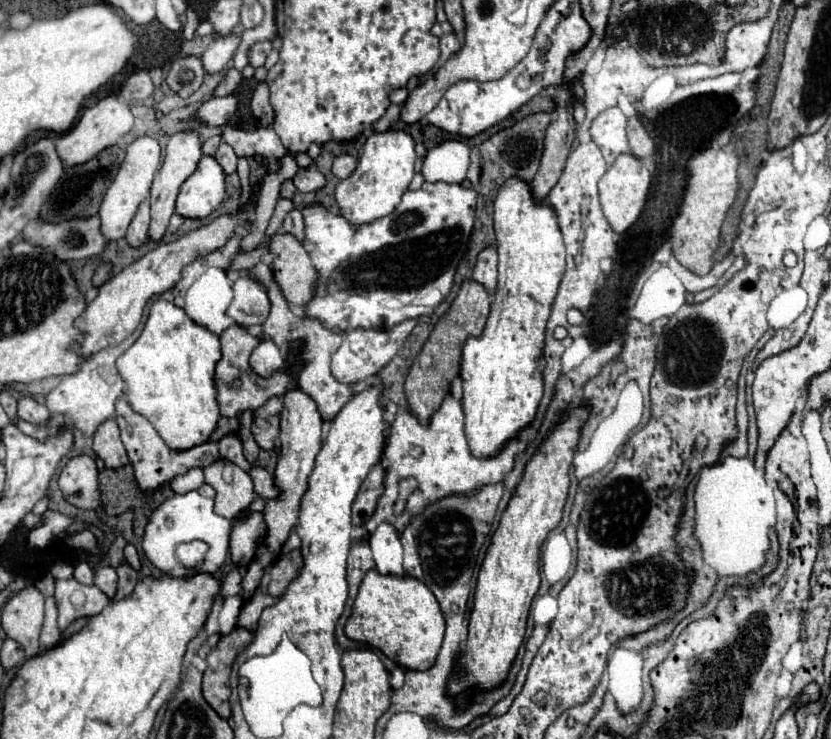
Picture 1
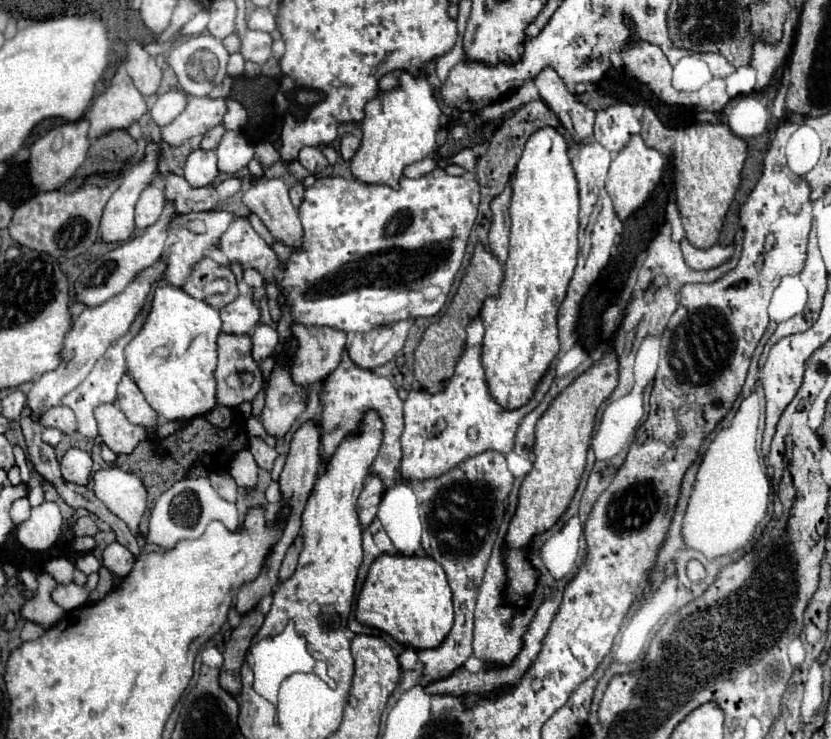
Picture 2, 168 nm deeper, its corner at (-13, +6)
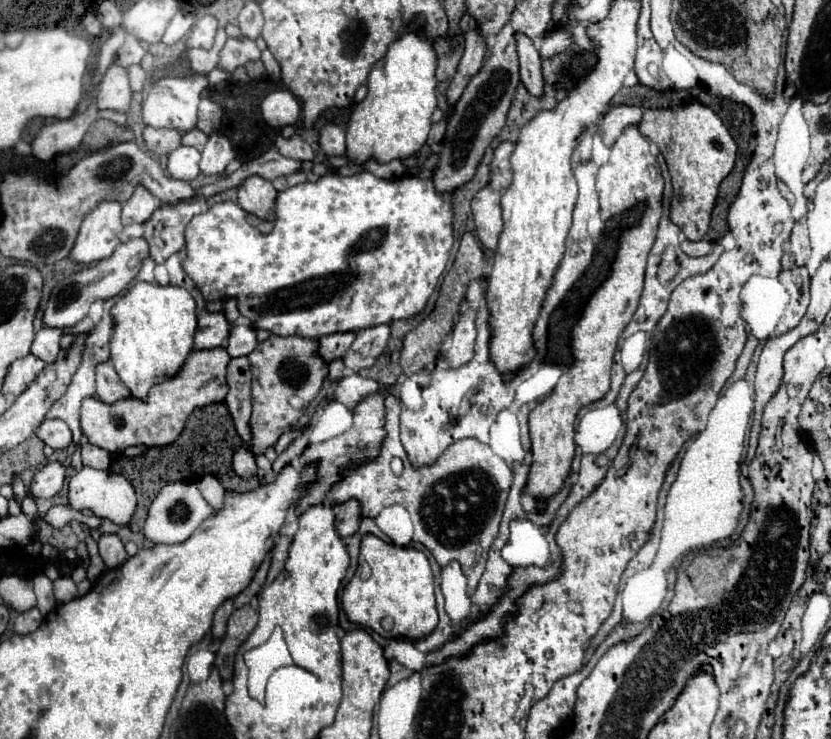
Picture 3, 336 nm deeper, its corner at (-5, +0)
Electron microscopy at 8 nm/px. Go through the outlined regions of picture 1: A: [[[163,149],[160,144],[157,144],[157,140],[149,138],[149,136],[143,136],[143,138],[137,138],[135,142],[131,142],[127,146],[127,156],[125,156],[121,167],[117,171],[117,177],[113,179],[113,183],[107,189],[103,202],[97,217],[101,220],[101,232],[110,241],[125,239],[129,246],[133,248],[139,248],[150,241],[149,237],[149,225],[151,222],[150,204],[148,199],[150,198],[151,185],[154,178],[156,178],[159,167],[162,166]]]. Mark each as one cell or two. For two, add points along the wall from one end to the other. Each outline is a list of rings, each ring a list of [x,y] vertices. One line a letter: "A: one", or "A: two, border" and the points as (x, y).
A: two, border (147, 201), (143, 201), (136, 209), (134, 216), (128, 224), (124, 238)

